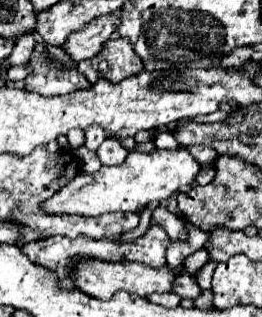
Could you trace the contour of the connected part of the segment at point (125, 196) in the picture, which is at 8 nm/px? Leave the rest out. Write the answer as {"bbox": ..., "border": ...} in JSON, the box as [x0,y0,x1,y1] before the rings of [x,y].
{"bbox":[41,148,201,216],"border":[[[183,148],[179,150],[155,150],[151,154],[129,152],[127,160],[119,166],[101,166],[101,170],[89,174],[79,172],[67,186],[41,202],[41,210],[47,214],[75,214],[75,216],[101,216],[109,212],[139,212],[149,202],[167,200],[181,186],[189,186],[201,164]]]}

